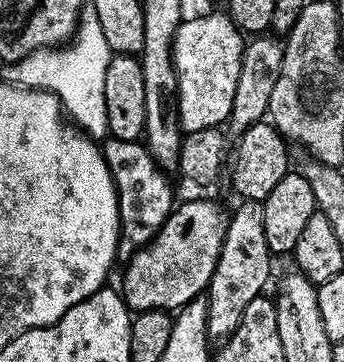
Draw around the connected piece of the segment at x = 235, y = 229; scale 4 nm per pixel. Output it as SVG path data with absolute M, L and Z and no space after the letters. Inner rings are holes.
M248 200L240 203L237 211L229 214L229 227L223 242L215 276L211 276L207 301L207 328L213 340L229 338L239 328L243 312L251 300L262 297L265 281L269 278L271 255L267 248L267 236L263 236L263 205Z

